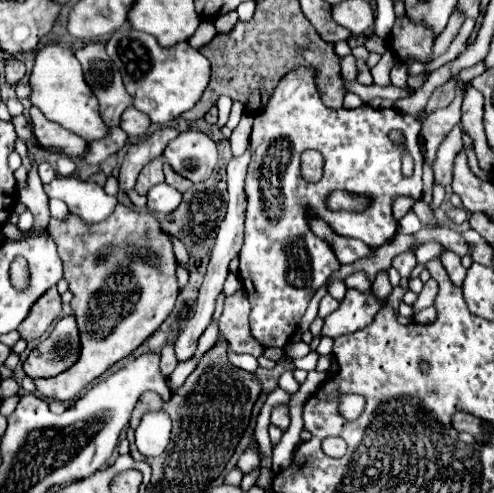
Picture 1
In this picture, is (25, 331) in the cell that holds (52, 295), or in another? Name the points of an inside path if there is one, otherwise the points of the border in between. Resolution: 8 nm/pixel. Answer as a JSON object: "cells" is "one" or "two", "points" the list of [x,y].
{"cells":"one","points":[[38,312]]}

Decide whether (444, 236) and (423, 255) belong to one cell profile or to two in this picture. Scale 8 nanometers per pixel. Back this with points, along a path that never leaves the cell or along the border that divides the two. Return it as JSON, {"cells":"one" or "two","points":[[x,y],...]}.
{"cells":"two","points":[[419,245],[426,244],[426,242],[438,241],[440,242],[440,244],[442,244],[442,246],[444,246],[445,251]]}

